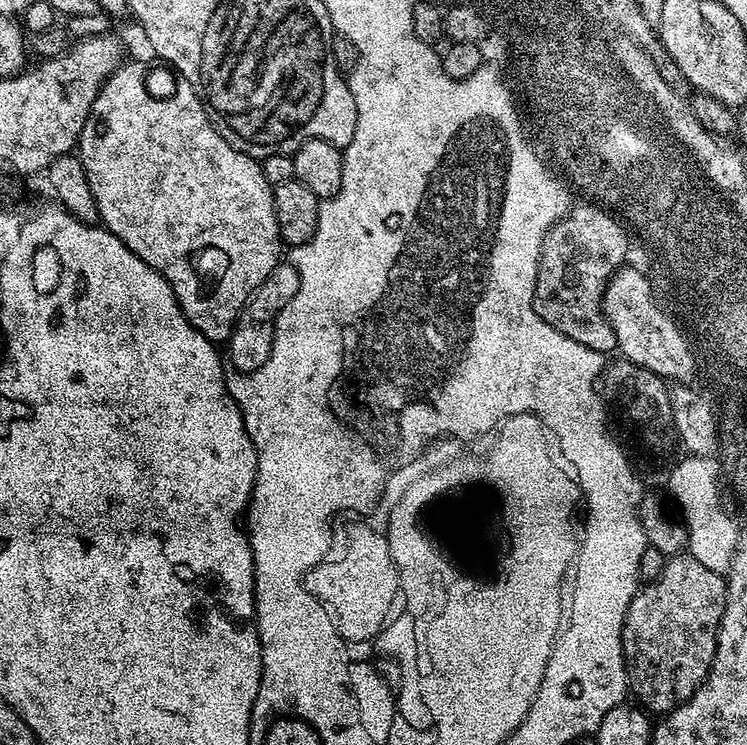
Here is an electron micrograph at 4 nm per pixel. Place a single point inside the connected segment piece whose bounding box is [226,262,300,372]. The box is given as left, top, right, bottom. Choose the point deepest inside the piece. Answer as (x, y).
(249, 344)

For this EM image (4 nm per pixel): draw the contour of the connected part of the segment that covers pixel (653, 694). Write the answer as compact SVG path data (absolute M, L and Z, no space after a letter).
M689 554L665 559L662 574L655 584L645 584L624 615L622 650L624 665L628 671L631 695L636 695L649 713L667 714L693 696L702 686L712 668L712 655L716 653L716 633L720 631L720 619L724 613L724 599L728 585L721 573L707 569Z

